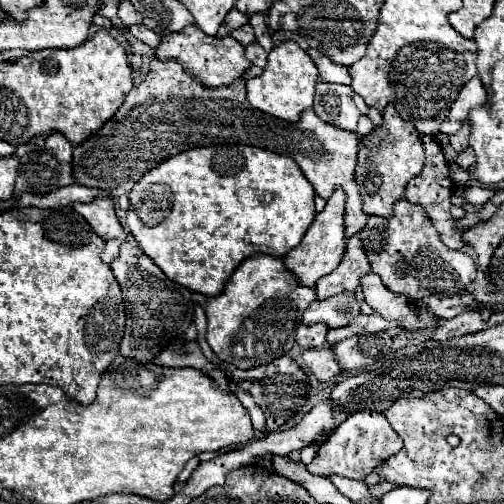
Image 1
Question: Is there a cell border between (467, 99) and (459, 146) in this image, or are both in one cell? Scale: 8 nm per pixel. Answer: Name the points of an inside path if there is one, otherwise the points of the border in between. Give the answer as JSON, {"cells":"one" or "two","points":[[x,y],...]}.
{"cells":"two","points":[[450,135],[457,134],[460,131],[460,128],[463,127],[465,123],[469,123]]}

